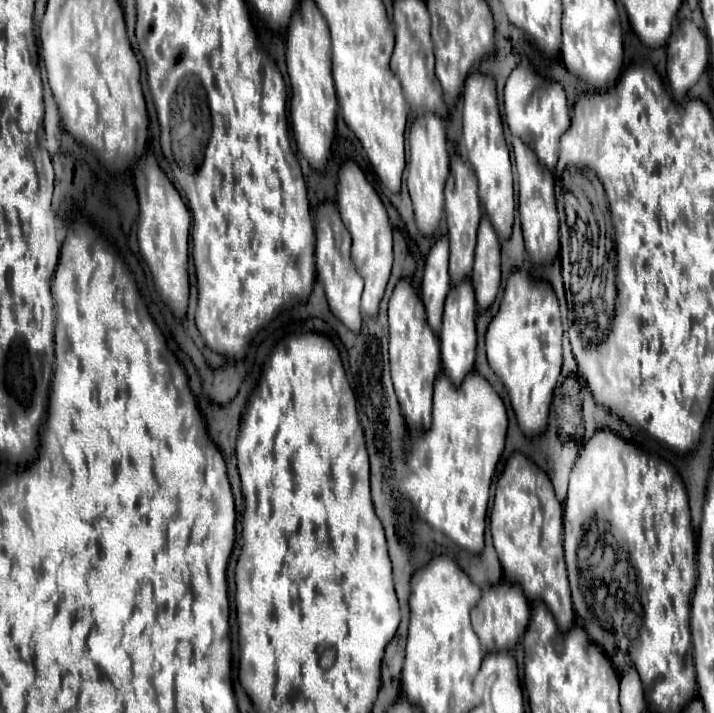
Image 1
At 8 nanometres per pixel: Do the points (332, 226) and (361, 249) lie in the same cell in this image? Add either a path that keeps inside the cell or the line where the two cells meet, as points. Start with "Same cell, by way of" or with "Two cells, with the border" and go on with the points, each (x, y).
Two cells, with the border (336, 203), (342, 222), (351, 236), (350, 256), (352, 264), (364, 281), (361, 297), (361, 309), (364, 316)

